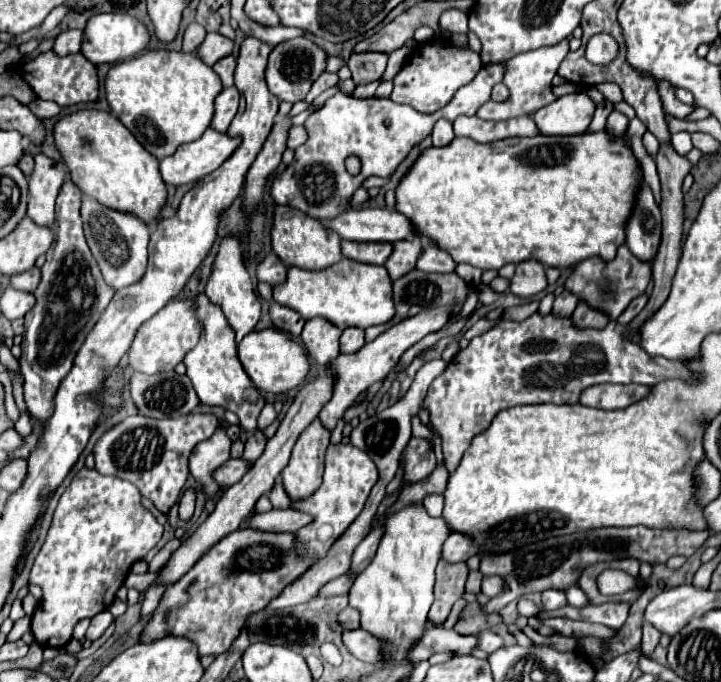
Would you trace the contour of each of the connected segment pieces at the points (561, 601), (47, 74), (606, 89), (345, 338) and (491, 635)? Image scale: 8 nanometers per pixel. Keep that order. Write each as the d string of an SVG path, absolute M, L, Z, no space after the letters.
M548 589L542 593L542 607L544 611L554 611L554 609L560 609L566 605L566 595L564 591L560 589Z
M52 51L36 57L32 63L22 65L22 77L32 85L34 93L40 99L46 101L56 101L60 107L66 105L76 105L82 101L96 101L98 99L98 75L96 67L82 55L66 55L66 57L56 57Z
M601 83L596 88L605 96L606 101L616 104L623 100L622 91L615 83Z
M356 327L344 329L342 331L342 337L340 337L340 353L354 353L364 343L366 341L364 341L364 331L362 329L356 329Z
M482 631L482 633L478 635L478 647L484 649L486 653L494 653L494 651L500 649L502 645L504 645L502 637L496 635L494 631Z

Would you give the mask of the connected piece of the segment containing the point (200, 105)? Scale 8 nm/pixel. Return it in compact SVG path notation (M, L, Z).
M168 49L126 59L114 65L106 77L106 99L112 113L158 159L174 155L176 147L196 141L210 127L214 99L220 91L218 75L198 55Z

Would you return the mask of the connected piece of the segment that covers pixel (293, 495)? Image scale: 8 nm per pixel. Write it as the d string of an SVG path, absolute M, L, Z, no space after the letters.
M314 419L298 437L288 467L282 469L282 485L292 501L306 499L320 487L324 471L324 453L330 443L330 431Z

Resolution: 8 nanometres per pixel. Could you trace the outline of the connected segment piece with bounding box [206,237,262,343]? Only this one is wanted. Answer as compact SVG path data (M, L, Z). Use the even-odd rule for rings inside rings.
M226 237L220 245L220 251L218 251L218 257L214 261L214 269L212 269L212 275L208 279L208 285L206 285L206 297L210 299L210 303L218 305L224 313L224 317L228 319L228 325L234 329L236 333L236 341L240 343L244 339L244 335L248 335L250 331L254 331L256 323L260 321L260 301L254 293L254 287L252 287L252 281L250 281L250 275L242 263L242 255L240 255L240 247L238 247L238 241L234 237Z

